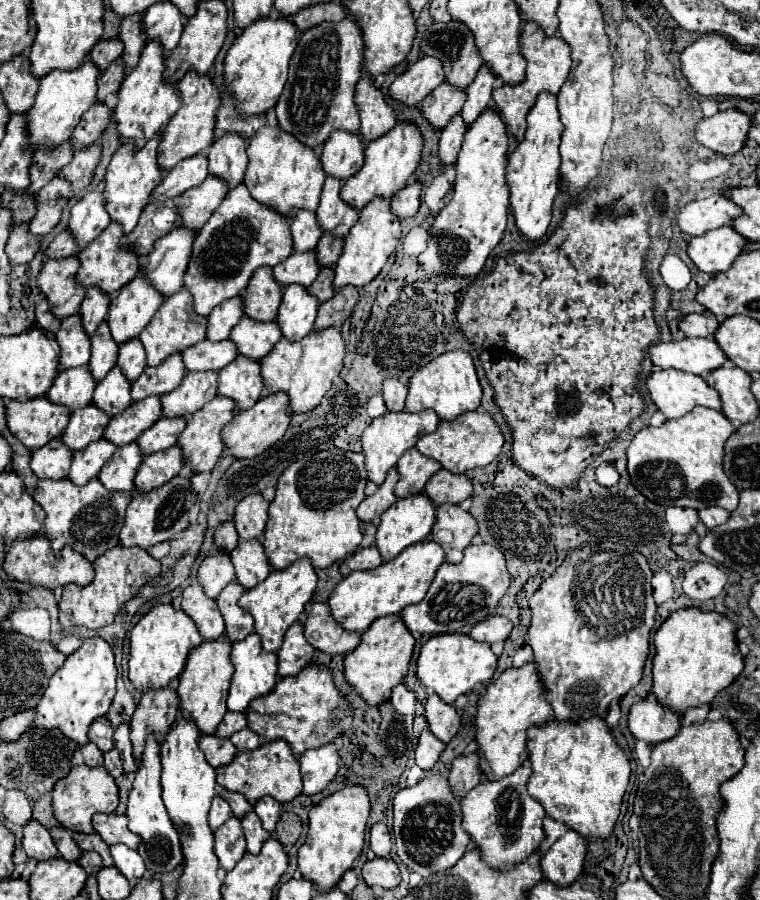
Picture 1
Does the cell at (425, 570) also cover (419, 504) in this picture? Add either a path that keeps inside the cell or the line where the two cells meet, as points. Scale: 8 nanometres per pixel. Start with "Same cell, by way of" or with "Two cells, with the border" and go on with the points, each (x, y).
Two cells, with the border (384, 561), (394, 560), (405, 548), (429, 538)

